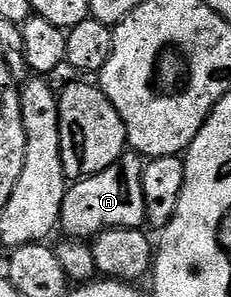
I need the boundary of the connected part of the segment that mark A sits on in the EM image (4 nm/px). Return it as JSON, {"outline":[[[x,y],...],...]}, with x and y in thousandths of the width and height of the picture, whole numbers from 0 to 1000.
{"outline":[[[541,515],[485,562],[377,603],[312,613],[255,734],[268,774],[312,805],[390,808],[485,764],[615,768],[636,751],[628,650],[610,636],[623,539],[584,515]]]}

